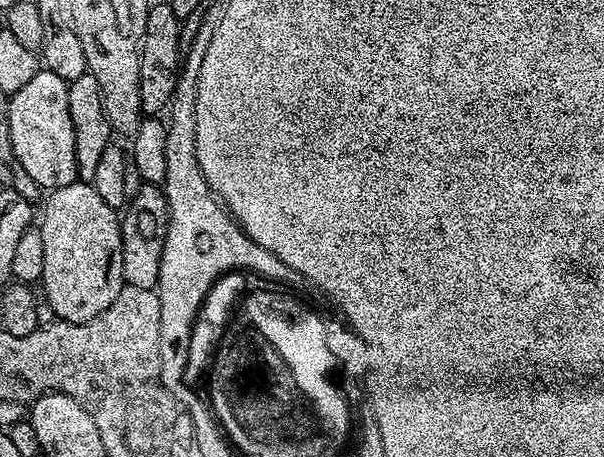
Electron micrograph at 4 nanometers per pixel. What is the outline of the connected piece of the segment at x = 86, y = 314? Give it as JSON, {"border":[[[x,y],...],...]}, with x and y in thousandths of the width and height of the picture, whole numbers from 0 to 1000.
{"border":[[[147,400],[98,409],[79,431],[75,460],[65,466],[71,514],[71,597],[65,632],[70,632],[73,665],[75,659],[81,665],[93,700],[149,702],[190,663],[207,624],[195,460],[171,444]]]}

